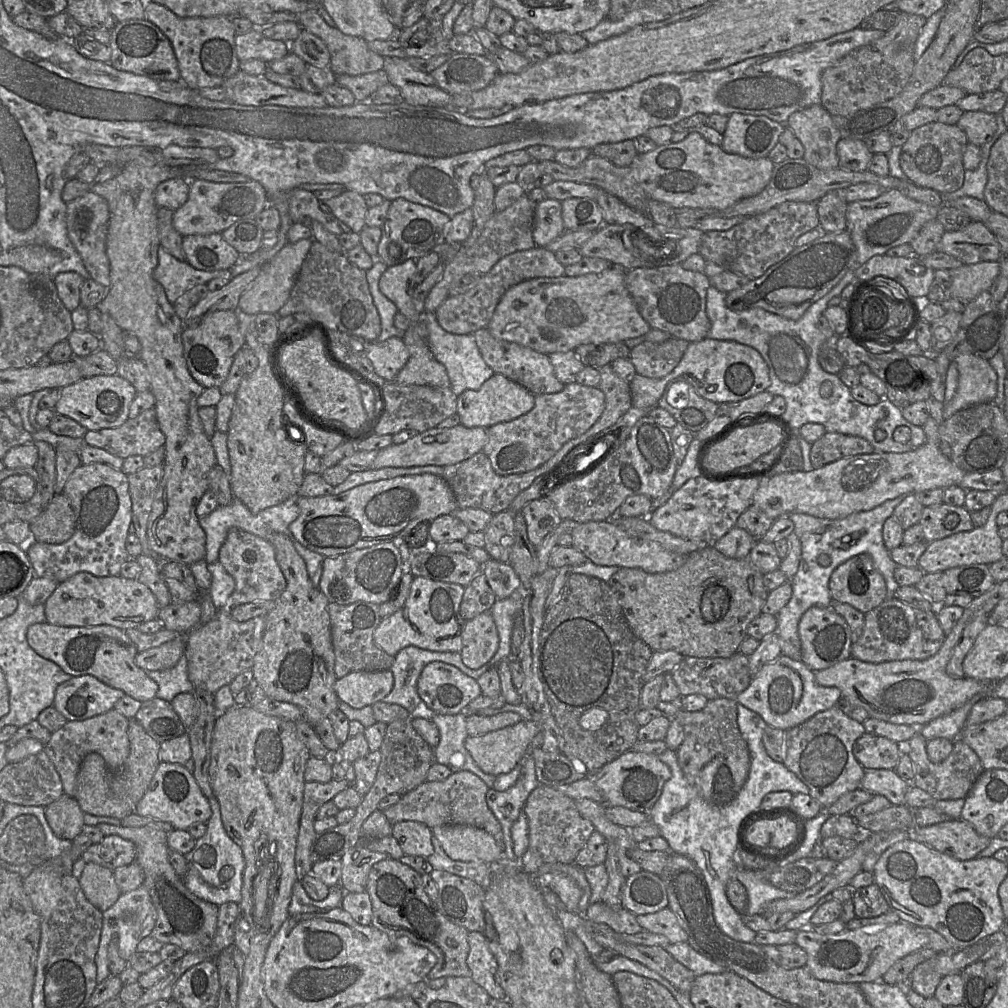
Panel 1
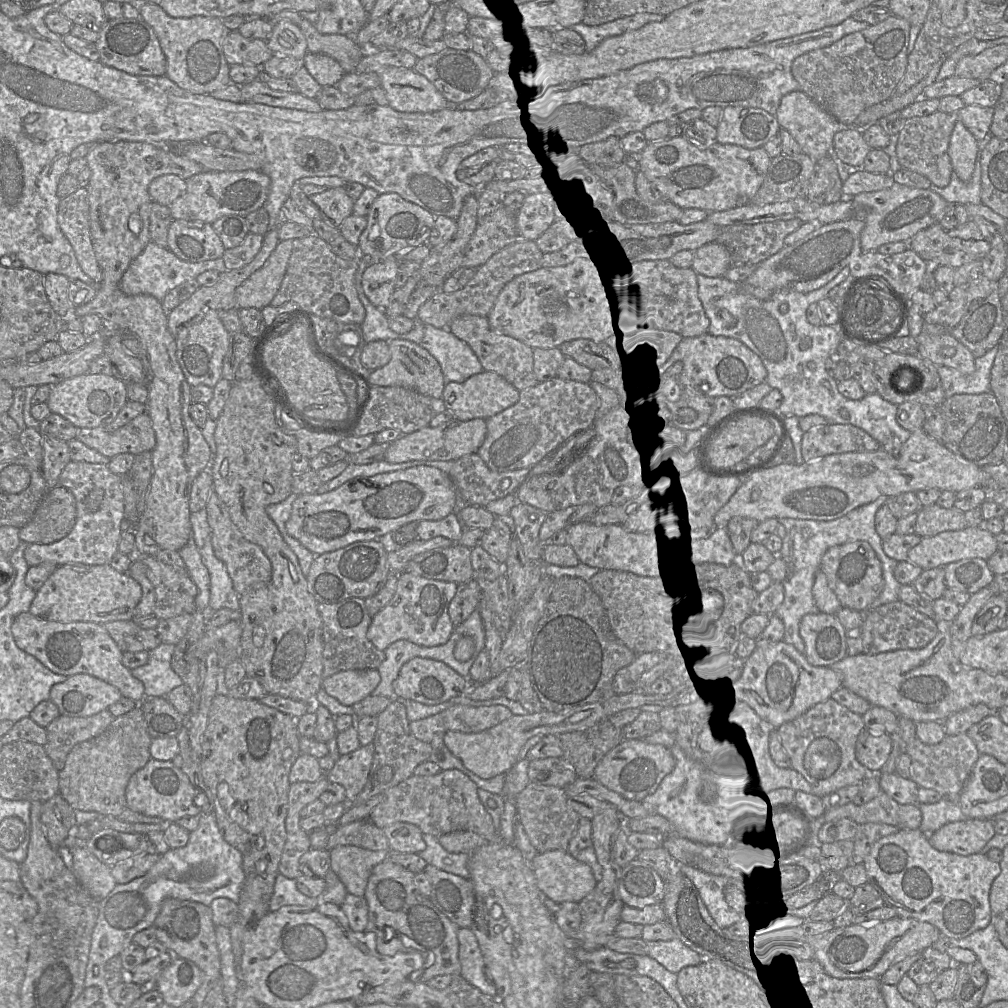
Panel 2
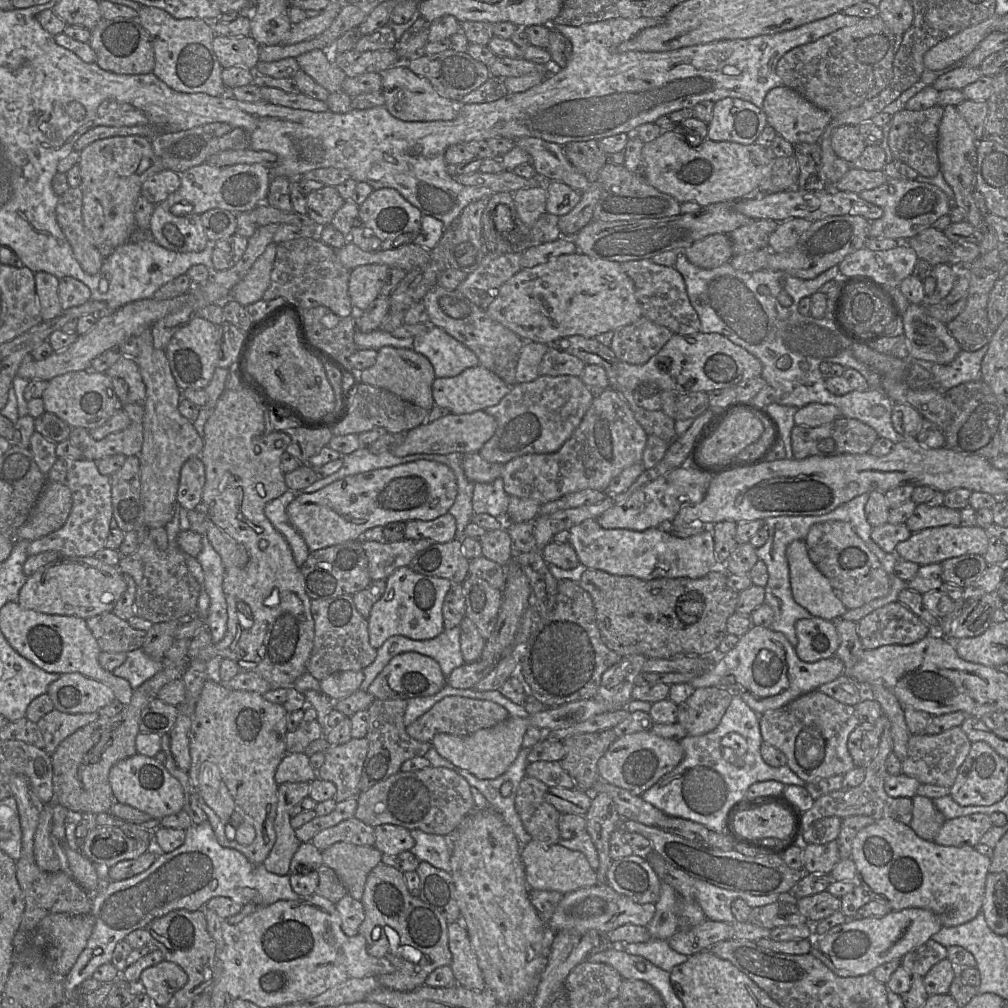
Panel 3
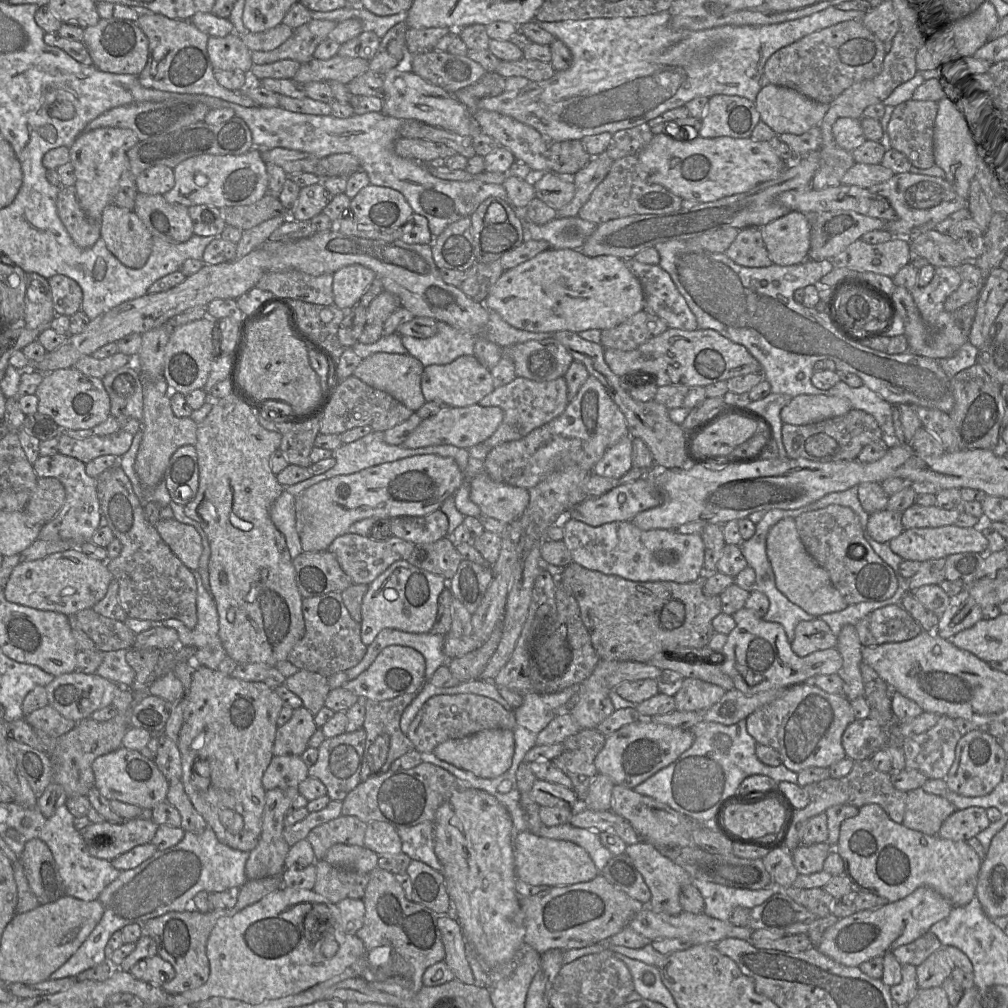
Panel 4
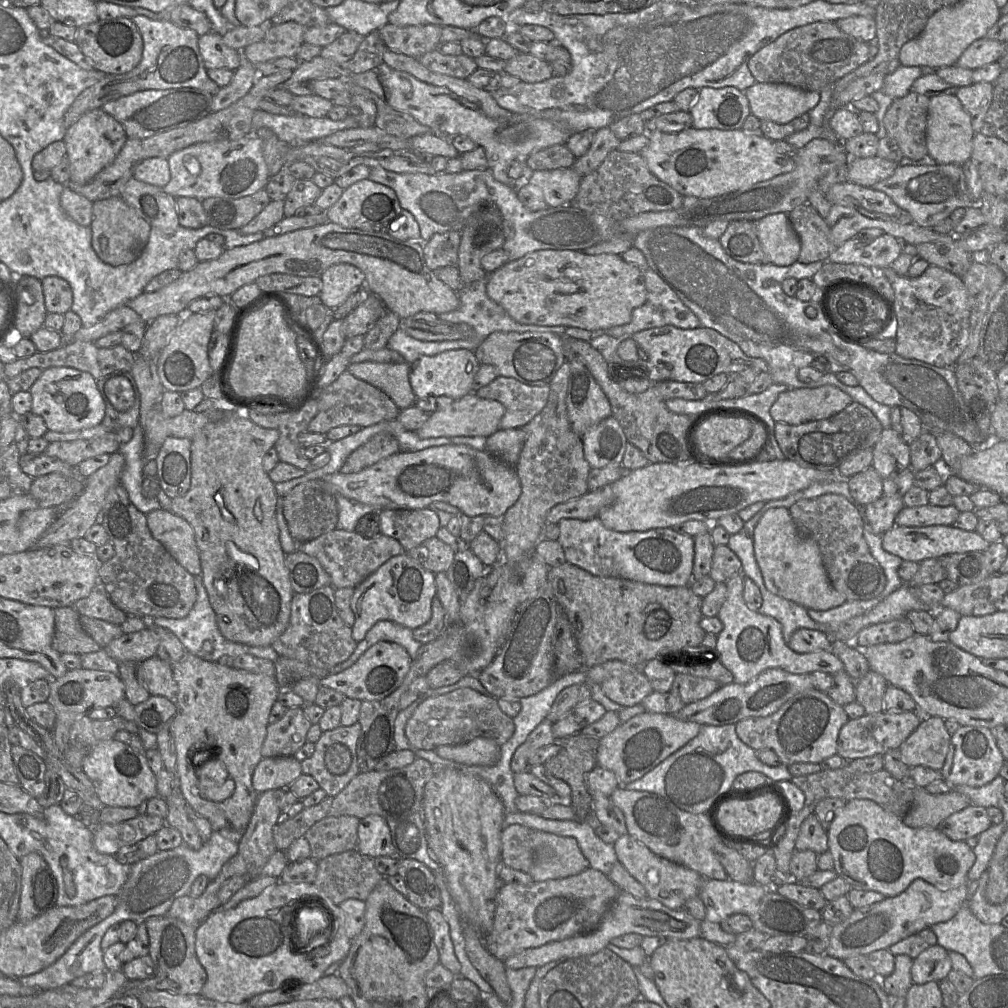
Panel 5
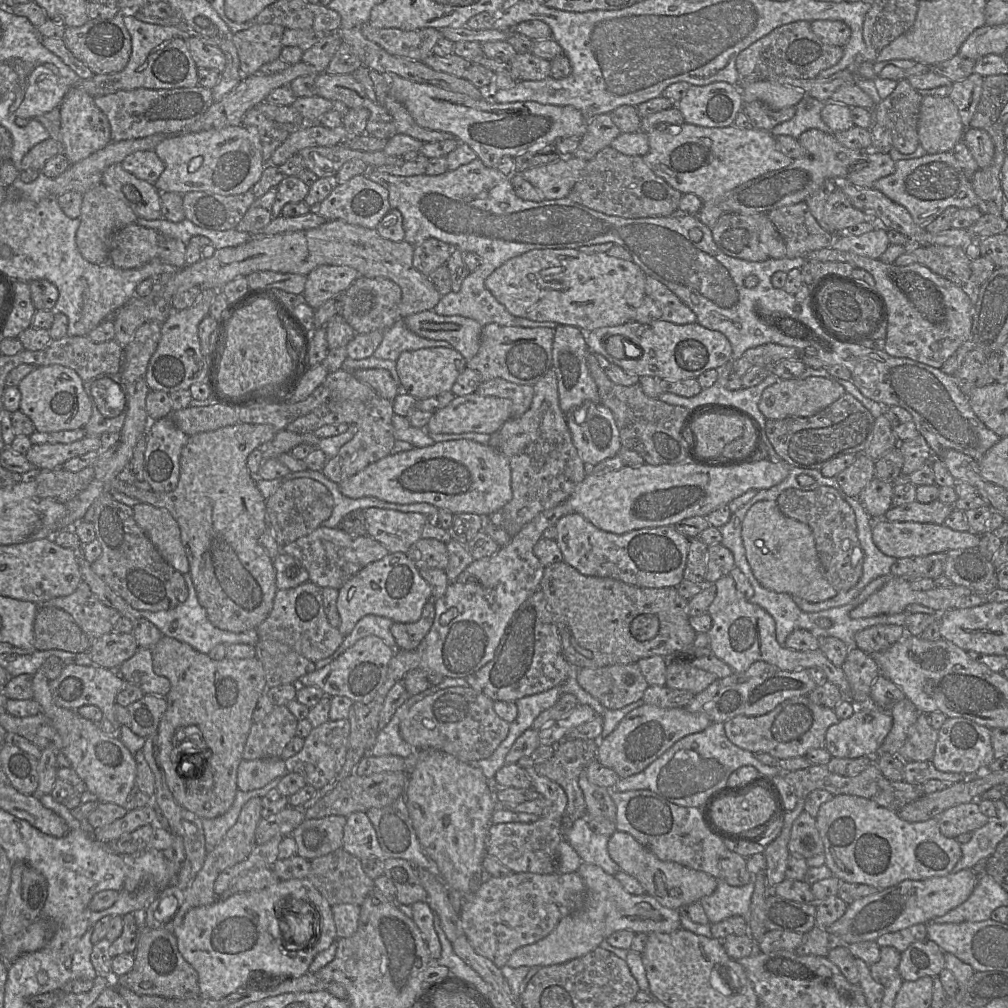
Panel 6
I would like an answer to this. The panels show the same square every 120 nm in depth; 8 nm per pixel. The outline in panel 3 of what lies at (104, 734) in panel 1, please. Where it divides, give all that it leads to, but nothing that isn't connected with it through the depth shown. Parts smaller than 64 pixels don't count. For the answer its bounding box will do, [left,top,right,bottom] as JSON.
[37,708,99,757]

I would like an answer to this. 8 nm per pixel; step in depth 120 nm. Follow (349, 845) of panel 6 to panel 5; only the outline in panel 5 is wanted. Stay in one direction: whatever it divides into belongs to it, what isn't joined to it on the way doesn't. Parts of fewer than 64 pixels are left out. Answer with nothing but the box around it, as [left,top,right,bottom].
[356,815,396,858]

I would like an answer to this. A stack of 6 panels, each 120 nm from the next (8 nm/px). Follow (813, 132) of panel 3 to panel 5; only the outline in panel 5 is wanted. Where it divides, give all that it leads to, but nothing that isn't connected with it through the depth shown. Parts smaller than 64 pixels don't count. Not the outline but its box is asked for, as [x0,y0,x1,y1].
[745,83,820,124]

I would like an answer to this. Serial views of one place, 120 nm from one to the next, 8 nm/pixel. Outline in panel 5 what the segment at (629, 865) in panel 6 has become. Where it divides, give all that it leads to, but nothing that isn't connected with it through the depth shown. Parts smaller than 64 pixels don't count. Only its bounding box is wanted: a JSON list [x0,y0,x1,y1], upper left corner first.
[613,834,705,910]

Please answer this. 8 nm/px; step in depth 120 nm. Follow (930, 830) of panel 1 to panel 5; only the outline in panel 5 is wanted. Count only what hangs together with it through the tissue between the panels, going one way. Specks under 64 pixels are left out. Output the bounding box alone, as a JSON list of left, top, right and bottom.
[937,805,991,841]

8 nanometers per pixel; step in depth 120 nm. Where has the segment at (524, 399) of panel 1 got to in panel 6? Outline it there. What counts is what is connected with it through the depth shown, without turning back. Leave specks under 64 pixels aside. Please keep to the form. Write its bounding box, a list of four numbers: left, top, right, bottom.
[396,347,466,399]

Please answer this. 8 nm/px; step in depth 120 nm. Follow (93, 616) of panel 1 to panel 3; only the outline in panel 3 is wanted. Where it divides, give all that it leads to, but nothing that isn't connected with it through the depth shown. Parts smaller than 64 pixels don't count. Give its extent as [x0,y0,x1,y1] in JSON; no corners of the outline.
[17,557,127,619]

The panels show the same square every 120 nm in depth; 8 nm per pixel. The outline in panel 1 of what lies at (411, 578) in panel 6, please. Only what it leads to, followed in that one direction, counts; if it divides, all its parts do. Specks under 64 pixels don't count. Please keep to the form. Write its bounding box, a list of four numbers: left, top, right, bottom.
[373,577,466,656]

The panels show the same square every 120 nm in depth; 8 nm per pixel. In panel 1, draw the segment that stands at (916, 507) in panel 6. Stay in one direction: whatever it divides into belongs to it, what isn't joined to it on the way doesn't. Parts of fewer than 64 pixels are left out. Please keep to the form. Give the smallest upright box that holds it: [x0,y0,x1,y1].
[919,503,973,543]

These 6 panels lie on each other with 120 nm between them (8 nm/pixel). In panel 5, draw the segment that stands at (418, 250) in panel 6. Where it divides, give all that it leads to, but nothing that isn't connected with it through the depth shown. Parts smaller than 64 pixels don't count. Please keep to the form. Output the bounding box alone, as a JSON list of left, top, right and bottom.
[422,231,461,270]

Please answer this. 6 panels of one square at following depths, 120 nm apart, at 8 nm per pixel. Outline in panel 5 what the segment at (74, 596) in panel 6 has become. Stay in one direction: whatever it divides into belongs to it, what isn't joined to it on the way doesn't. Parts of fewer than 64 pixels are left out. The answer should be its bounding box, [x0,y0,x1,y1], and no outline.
[72,583,128,625]

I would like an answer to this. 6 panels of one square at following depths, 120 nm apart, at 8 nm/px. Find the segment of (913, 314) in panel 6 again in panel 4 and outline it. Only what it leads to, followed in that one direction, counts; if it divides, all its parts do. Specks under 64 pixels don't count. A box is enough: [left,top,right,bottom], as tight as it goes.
[907,266,968,360]

